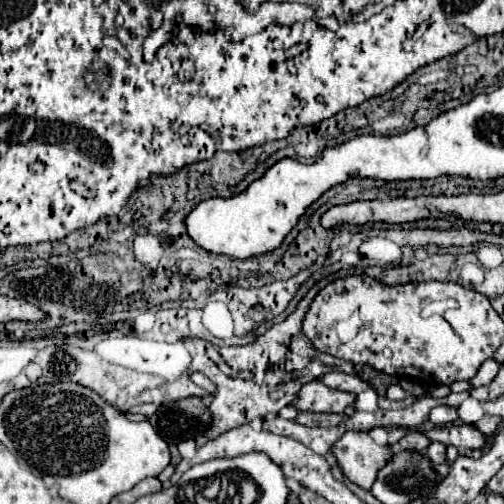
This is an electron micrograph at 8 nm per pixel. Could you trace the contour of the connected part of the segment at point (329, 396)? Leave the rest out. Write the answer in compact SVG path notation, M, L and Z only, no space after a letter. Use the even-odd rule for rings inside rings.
M313 380L305 384L293 402L303 412L335 412L345 414L353 408L357 396L351 392L341 392L321 384L321 380Z

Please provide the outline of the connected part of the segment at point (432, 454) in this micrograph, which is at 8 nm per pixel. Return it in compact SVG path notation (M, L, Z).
M431 442L431 446L427 448L425 454L431 458L433 464L445 464L445 460L447 460L447 456L445 456L445 446L443 446L441 442Z

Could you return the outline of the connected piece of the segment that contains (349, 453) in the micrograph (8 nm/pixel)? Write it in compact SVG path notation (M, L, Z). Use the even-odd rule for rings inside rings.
M347 432L335 442L333 454L345 476L357 486L369 490L375 482L377 470L387 464L393 452L389 446L377 446L365 432Z

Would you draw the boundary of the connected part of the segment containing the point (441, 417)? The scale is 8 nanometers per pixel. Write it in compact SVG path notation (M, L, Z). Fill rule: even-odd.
M437 406L431 410L431 422L435 426L447 426L447 424L453 424L457 420L457 408L451 408L451 406Z

